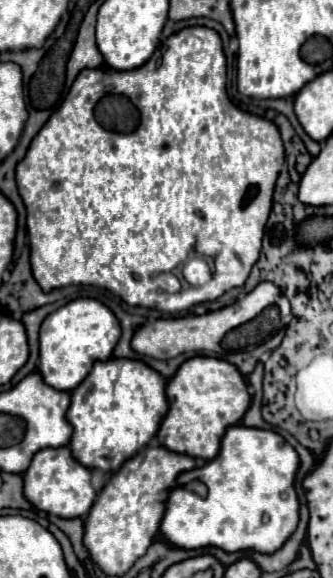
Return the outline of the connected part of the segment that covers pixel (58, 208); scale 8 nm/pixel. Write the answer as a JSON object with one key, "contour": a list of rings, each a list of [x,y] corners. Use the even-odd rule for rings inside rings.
{"contour":[[[187,27],[187,29],[183,29],[183,31],[179,31],[179,33],[171,35],[171,37],[167,37],[167,39],[161,43],[161,47],[153,53],[153,57],[151,57],[143,67],[139,67],[139,69],[135,69],[135,71],[109,71],[109,73],[107,73],[107,71],[103,71],[103,69],[85,69],[85,71],[79,73],[77,81],[71,85],[71,89],[69,89],[65,101],[61,103],[61,107],[49,117],[49,121],[43,125],[43,129],[41,129],[41,131],[35,135],[35,139],[31,141],[31,147],[29,147],[29,151],[27,151],[27,155],[25,155],[25,159],[17,165],[17,187],[19,187],[19,193],[21,193],[21,197],[23,197],[23,201],[25,201],[25,207],[27,207],[27,233],[29,233],[29,241],[31,241],[31,267],[33,267],[33,277],[37,279],[37,283],[41,285],[41,289],[43,289],[45,293],[49,293],[51,289],[61,289],[61,287],[69,287],[69,285],[95,285],[95,287],[101,287],[101,289],[107,289],[107,291],[119,295],[119,297],[121,297],[125,303],[129,303],[129,305],[147,307],[147,309],[157,309],[157,311],[161,311],[161,313],[181,313],[181,311],[191,309],[193,305],[199,305],[199,303],[205,303],[205,301],[213,301],[213,299],[221,297],[223,293],[227,293],[229,289],[241,287],[241,285],[245,283],[245,279],[249,277],[251,267],[257,263],[261,253],[265,223],[267,223],[267,219],[269,219],[269,213],[271,213],[273,206],[275,181],[277,181],[277,177],[279,177],[279,171],[281,171],[281,167],[283,167],[283,161],[285,161],[285,151],[283,151],[283,142],[281,135],[279,135],[279,131],[277,131],[277,127],[275,127],[271,121],[267,121],[267,119],[261,119],[261,117],[255,117],[255,115],[249,115],[249,113],[241,111],[239,107],[235,107],[235,105],[229,101],[227,91],[225,91],[225,57],[223,57],[223,49],[221,49],[221,39],[219,39],[219,35],[217,35],[213,29],[207,29],[207,27]],[[103,99],[127,99],[127,101],[131,101],[131,103],[137,107],[139,115],[141,115],[141,117],[139,117],[141,123],[139,123],[137,131],[133,131],[133,133],[129,133],[129,135],[117,133],[117,131],[107,131],[107,129],[97,121],[97,117],[95,117],[95,107],[97,107],[97,103],[101,103]]]}

